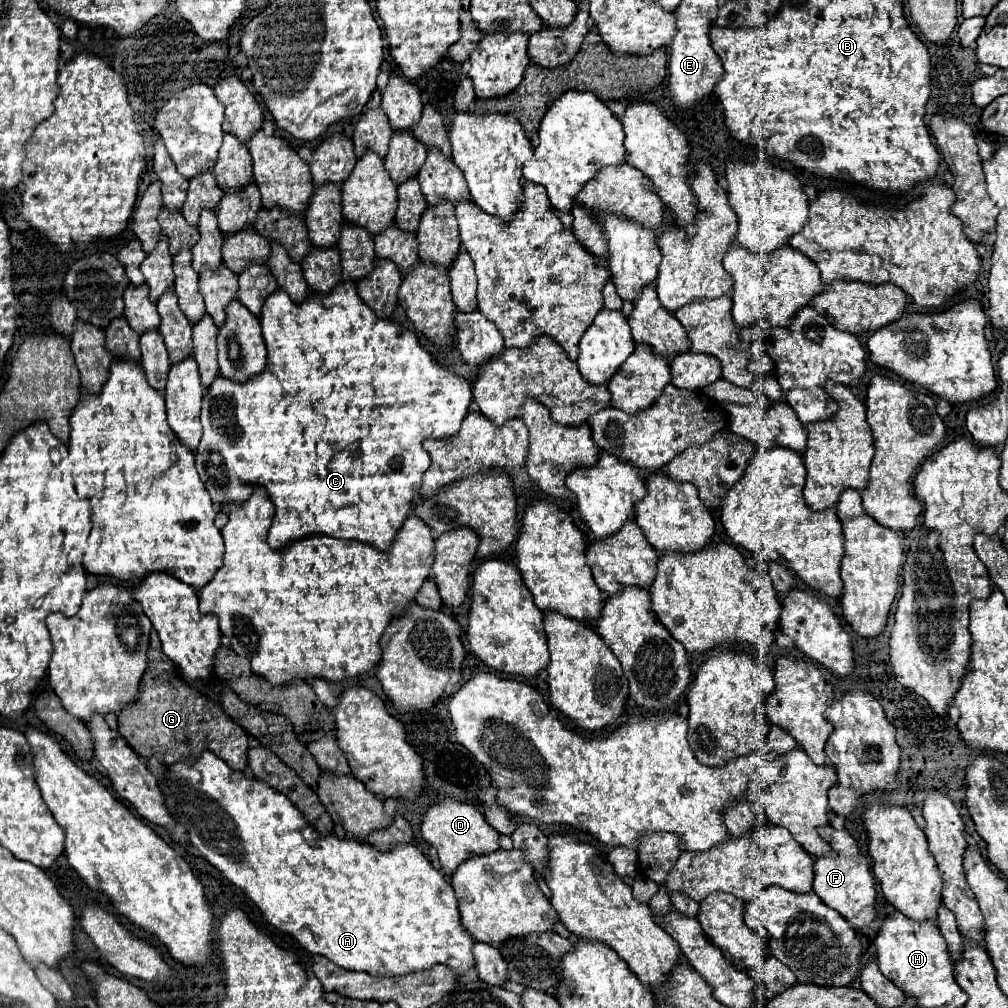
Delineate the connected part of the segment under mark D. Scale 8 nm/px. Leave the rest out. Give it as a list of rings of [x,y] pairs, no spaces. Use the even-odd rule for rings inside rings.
[[[445,797],[427,807],[421,819],[421,837],[437,849],[441,867],[447,875],[451,875],[457,869],[457,865],[469,859],[471,855],[499,849],[499,843],[497,843],[499,833],[485,821],[485,817],[473,805],[461,803],[453,797]]]

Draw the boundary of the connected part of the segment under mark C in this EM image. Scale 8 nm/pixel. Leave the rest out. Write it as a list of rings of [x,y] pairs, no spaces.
[[[339,281],[329,293],[311,291],[301,303],[295,303],[283,289],[277,289],[265,299],[261,315],[259,315],[259,323],[261,323],[263,339],[267,345],[265,369],[249,377],[245,383],[231,381],[223,375],[217,375],[203,395],[203,409],[201,409],[203,437],[195,451],[195,467],[197,467],[201,481],[207,485],[207,491],[213,503],[223,505],[227,501],[245,501],[245,497],[251,493],[251,489],[247,489],[247,483],[263,485],[277,509],[277,517],[273,519],[273,525],[269,531],[271,547],[275,549],[285,547],[291,541],[297,541],[311,533],[323,533],[323,535],[331,535],[337,539],[357,539],[363,543],[371,543],[377,549],[387,549],[399,525],[403,525],[403,519],[409,515],[411,503],[417,497],[419,487],[421,487],[421,477],[431,465],[429,453],[421,445],[423,439],[427,437],[443,439],[459,431],[461,421],[465,413],[469,411],[469,403],[473,399],[471,383],[465,381],[465,377],[453,373],[443,363],[435,361],[435,357],[419,343],[419,337],[413,331],[403,329],[393,319],[377,317],[375,311],[369,305],[365,305],[365,301],[357,295],[355,281]]]

